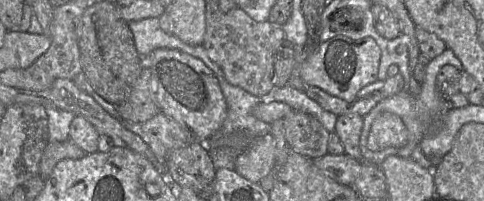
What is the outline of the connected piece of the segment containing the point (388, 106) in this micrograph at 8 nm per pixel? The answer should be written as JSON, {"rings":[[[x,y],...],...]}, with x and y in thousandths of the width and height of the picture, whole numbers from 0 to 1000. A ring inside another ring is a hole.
{"rings":[[[921,239],[915,264],[890,294],[880,318],[876,393],[872,413],[866,418],[866,453],[870,453],[870,463],[864,488],[860,488],[864,463],[855,468],[855,458],[851,463],[849,453],[837,443],[814,478],[787,498],[760,567],[750,582],[750,632],[744,672],[742,726],[752,806],[785,826],[795,786],[806,771],[847,786],[855,741],[868,716],[880,672],[899,667],[903,657],[901,642],[907,627],[907,602],[924,562],[926,522],[930,522],[928,488],[917,488],[901,433],[903,368],[917,323],[934,323],[948,353],[959,353],[952,303],[942,284],[938,259],[932,244]],[[791,557],[814,562],[829,587],[843,647],[843,701],[835,726],[824,736],[804,731],[783,751],[767,751],[760,736],[760,677],[764,642],[771,602]]]}

